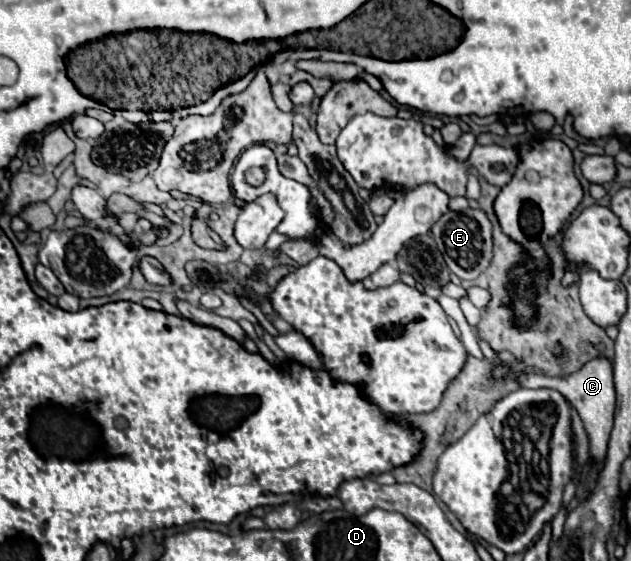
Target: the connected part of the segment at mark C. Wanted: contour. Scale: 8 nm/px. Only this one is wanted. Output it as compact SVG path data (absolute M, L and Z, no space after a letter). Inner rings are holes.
M593 358L587 364L583 364L573 376L569 378L549 378L549 376L521 376L519 382L527 388L555 388L559 390L573 406L577 408L585 430L589 434L589 454L597 458L597 462L603 462L603 450L607 450L607 438L611 434L613 426L613 414L615 414L615 384L613 384L613 362L609 358Z

